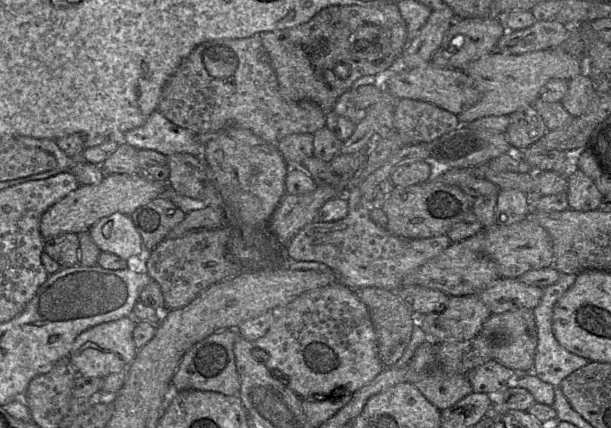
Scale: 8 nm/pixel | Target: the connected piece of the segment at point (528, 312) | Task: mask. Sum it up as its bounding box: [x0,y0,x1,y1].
[481,308,538,374]

